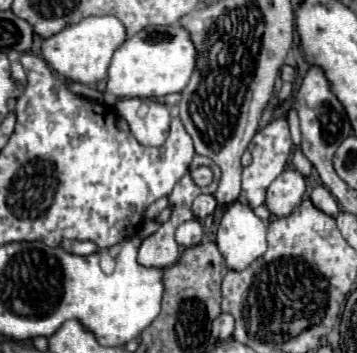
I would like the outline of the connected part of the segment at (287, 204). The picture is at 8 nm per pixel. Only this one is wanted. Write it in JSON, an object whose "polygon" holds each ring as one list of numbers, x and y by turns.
{"polygon":[[284,170,266,190,264,206,274,216,288,216,300,204,304,194,304,176,298,170]]}

